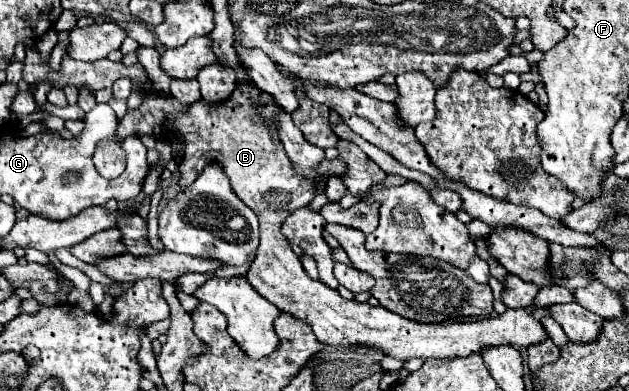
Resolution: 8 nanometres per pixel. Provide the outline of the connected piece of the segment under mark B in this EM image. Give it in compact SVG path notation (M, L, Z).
M26 46L26 58L24 58L24 70L22 70L22 80L28 84L42 84L42 82L50 82L54 88L64 88L64 86L76 86L76 88L90 88L90 90L100 90L100 88L110 88L118 78L130 78L132 80L132 88L138 88L140 94L144 96L144 102L140 104L140 108L136 110L128 110L126 116L118 122L118 136L144 136L144 134L154 134L154 126L162 126L166 140L170 140L172 144L182 140L184 142L184 156L182 156L182 168L180 168L180 188L190 188L192 182L198 180L198 176L202 174L202 170L216 160L222 168L222 172L228 176L230 186L234 190L234 194L254 210L254 214L260 220L260 246L256 250L256 258L246 274L248 282L252 284L252 288L262 294L268 302L276 304L282 312L288 312L304 322L310 324L312 332L316 334L316 338L322 344L334 344L334 346L352 346L352 344L370 344L378 350L382 350L388 356L400 358L400 360L410 360L410 358L454 358L454 356L466 356L472 352L480 352L486 346L496 346L496 344L510 344L510 346L534 346L538 342L544 342L548 338L546 328L542 326L540 320L536 320L530 312L518 308L518 310L506 310L500 316L494 318L482 318L476 322L458 322L458 324L420 324L408 318L400 318L398 314L390 314L390 310L384 310L382 306L370 306L368 302L360 304L354 300L344 300L336 290L328 288L324 282L320 280L312 280L306 276L300 258L292 252L290 242L280 234L280 226L282 222L288 218L290 212L306 206L306 202L310 202L310 194L312 194L312 186L310 182L302 182L302 178L298 178L298 174L294 174L294 168L290 166L290 160L286 158L286 152L282 150L282 142L278 138L276 132L276 122L278 120L278 112L282 112L284 108L276 102L276 98L264 90L258 90L254 84L250 82L238 82L234 92L224 100L224 102L208 102L208 100L198 100L190 106L184 106L182 102L178 102L174 96L168 94L160 94L154 92L152 88L148 88L146 84L150 84L150 78L144 70L144 66L140 62L136 62L134 66L124 66L122 62L112 62L108 58L96 60L96 62L80 62L70 58L68 54L64 54L60 70L54 70L50 66L48 60L42 60L40 50L36 46Z

